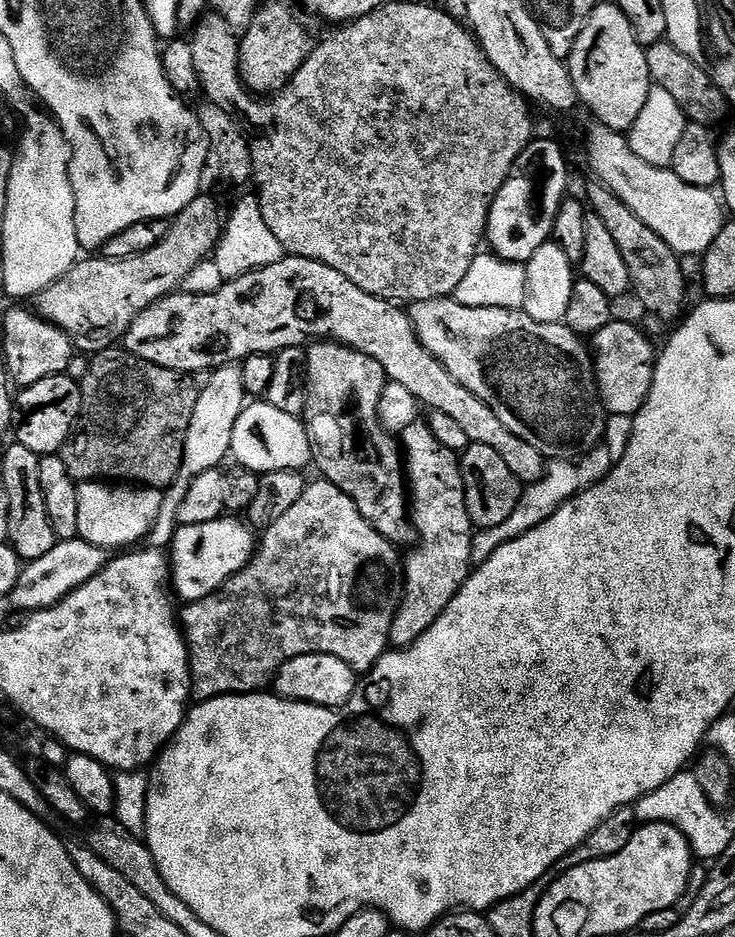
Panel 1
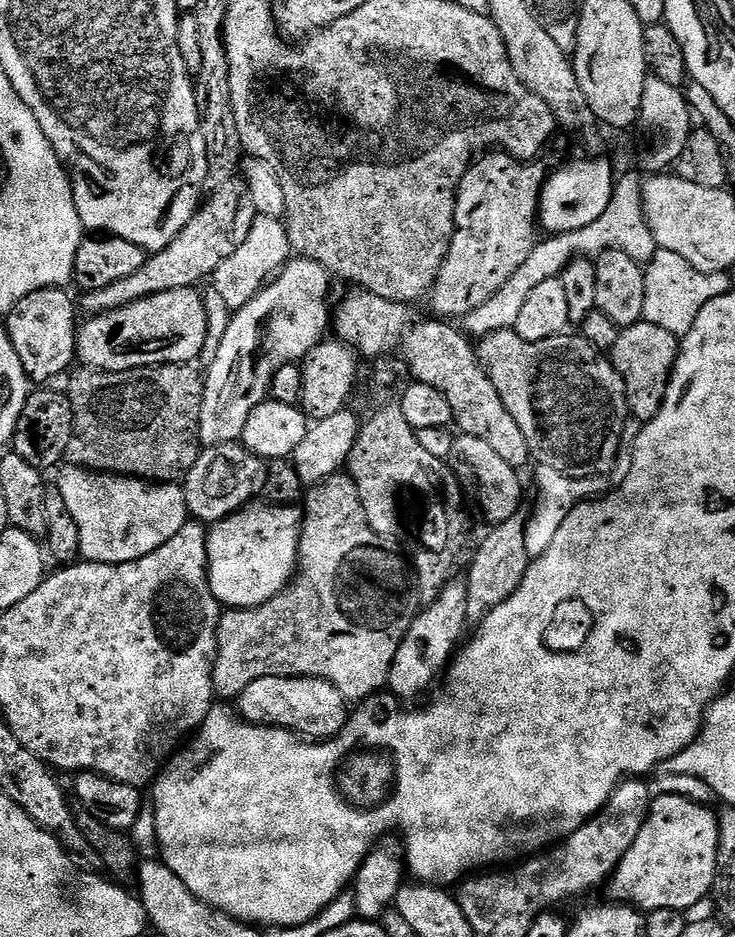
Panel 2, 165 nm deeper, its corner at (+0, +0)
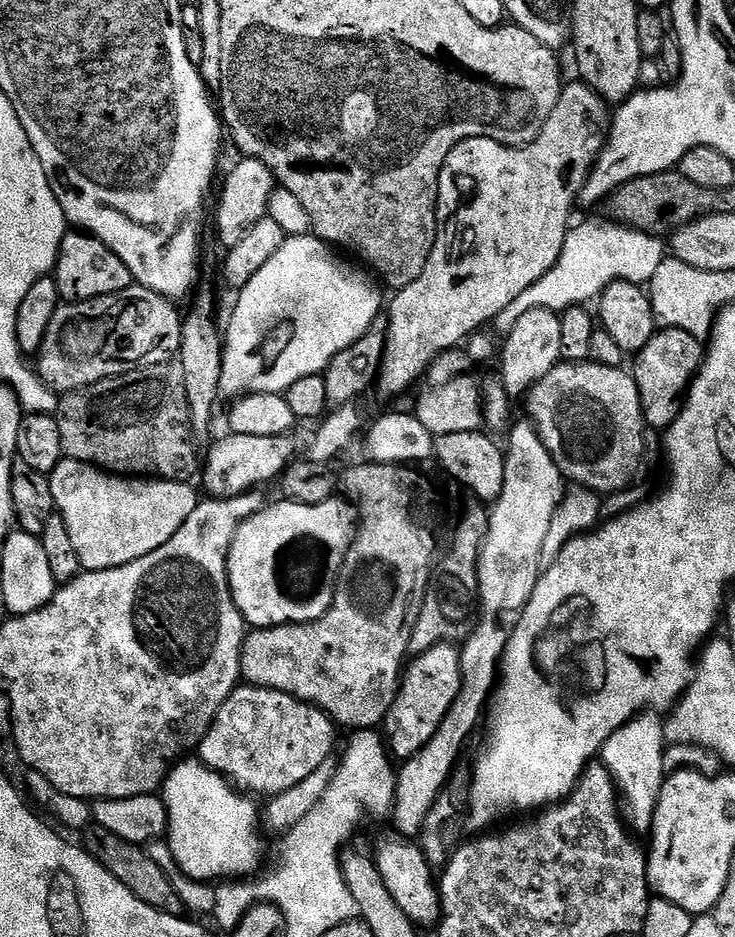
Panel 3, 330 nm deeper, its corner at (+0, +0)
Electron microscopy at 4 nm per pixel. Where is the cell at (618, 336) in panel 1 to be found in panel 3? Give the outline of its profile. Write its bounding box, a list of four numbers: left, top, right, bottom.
[634,328,705,430]

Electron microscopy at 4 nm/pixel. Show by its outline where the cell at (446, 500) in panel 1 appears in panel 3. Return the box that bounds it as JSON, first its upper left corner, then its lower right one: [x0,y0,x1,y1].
[386,643,461,762]

